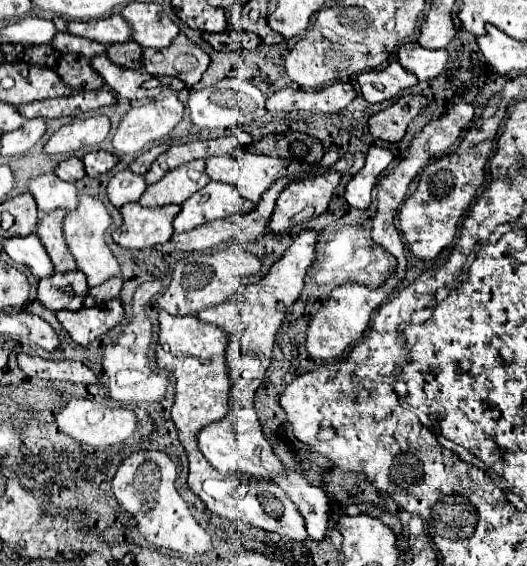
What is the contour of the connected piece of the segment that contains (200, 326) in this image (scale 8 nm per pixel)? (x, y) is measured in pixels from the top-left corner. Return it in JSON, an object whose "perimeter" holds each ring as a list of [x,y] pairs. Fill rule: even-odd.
{"perimeter":[[[159,309],[159,343],[155,349],[157,365],[165,367],[175,377],[175,403],[171,409],[171,419],[175,423],[181,445],[185,447],[189,459],[189,489],[199,495],[199,499],[209,507],[209,499],[203,491],[203,481],[211,475],[211,465],[201,455],[197,447],[197,431],[207,423],[219,421],[229,411],[229,371],[225,367],[227,359],[227,333],[217,325],[203,323],[197,317],[177,317]]]}

